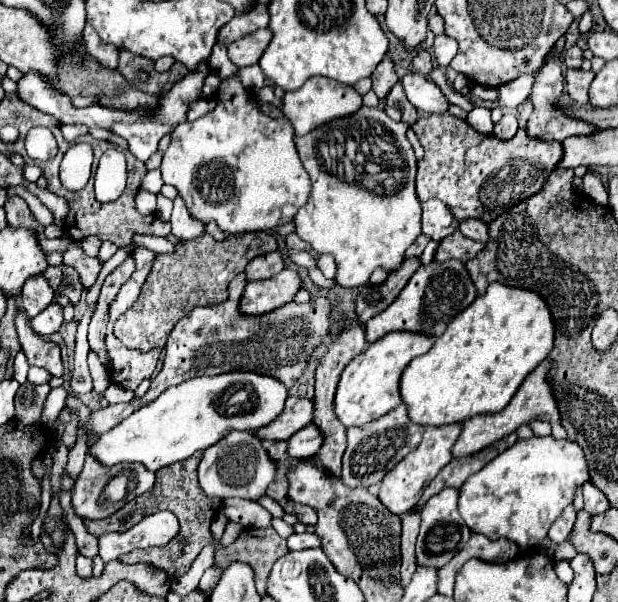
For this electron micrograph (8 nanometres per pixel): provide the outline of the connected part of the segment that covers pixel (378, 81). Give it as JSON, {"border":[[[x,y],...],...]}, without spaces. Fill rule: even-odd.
{"border":[[[385,56],[383,62],[375,68],[371,80],[373,80],[373,92],[375,92],[377,98],[379,98],[379,108],[383,108],[389,90],[393,88],[393,84],[399,82],[399,76],[395,74],[395,70],[393,70],[393,62],[391,62],[389,56]]]}

